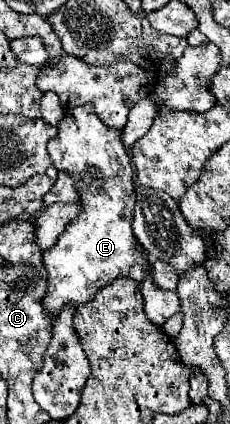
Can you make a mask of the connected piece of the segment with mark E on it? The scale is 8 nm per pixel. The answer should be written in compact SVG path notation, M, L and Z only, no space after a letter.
M91 106L67 110L57 130L59 134L49 140L47 152L57 170L65 170L73 176L83 210L79 218L65 228L55 246L43 252L49 286L43 302L47 310L55 314L69 302L91 302L97 290L117 278L133 278L139 282L145 278L147 270L145 254L133 248L135 236L131 232L131 218L135 206L135 178L131 158L121 142L121 132L107 128Z

